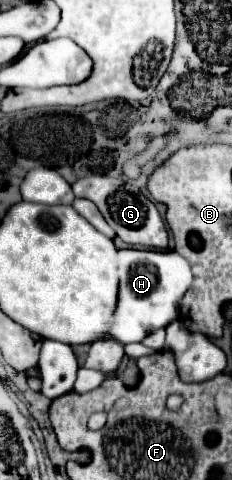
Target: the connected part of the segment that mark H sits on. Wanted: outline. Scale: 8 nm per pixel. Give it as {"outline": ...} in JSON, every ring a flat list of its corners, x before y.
{"outline":[[120,250,120,296,118,310,110,328,110,334,122,342,142,342,150,332,166,328,178,318,178,304,192,284,192,268,178,252,154,252,154,250]]}

